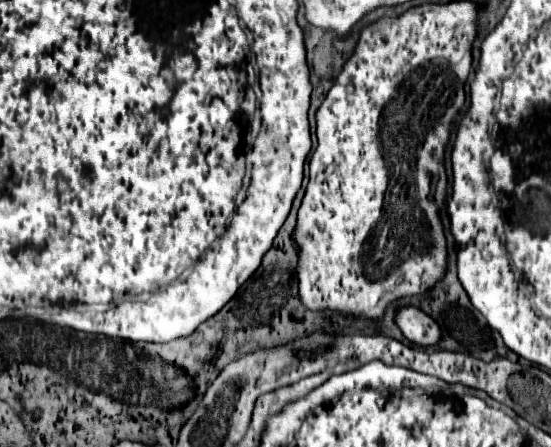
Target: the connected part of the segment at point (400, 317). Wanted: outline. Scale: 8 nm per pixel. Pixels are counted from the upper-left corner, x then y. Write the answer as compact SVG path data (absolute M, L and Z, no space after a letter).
M408 306L398 310L396 322L404 332L404 336L420 346L436 346L442 340L442 330L438 322L418 308Z

